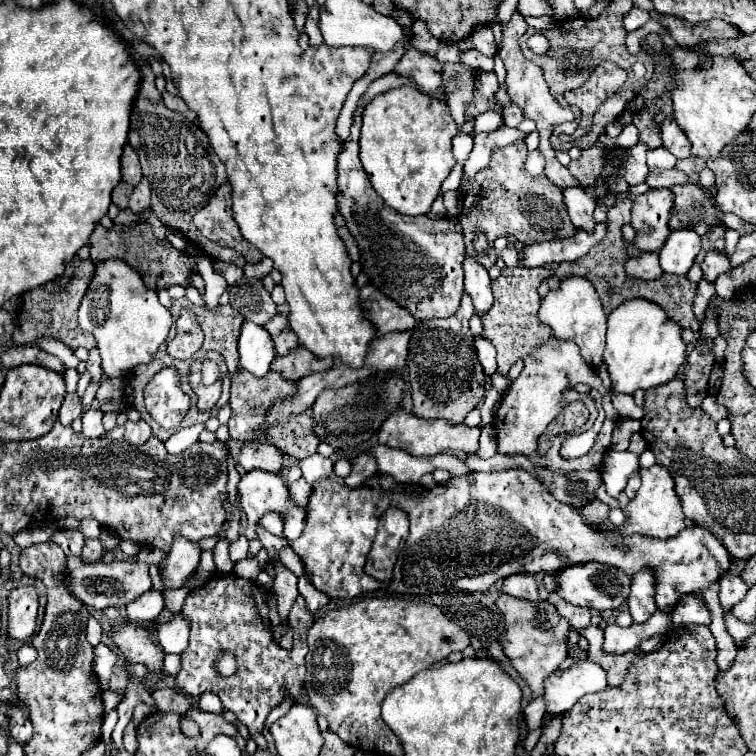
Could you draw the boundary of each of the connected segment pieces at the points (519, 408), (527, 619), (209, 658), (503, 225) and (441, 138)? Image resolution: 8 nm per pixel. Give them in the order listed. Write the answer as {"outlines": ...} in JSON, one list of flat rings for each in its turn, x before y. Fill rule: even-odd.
{"outlines":[[[550,338,544,346,540,346,540,350,528,354,528,358,524,358,524,370,512,382,510,390,506,392,496,410,494,426,498,438,498,452,534,456,538,436,564,410,566,392,572,390,578,382,602,386,596,370,584,362,574,342,558,342,556,338]],[[498,596,496,606,506,618,506,630,502,638,502,650,512,660,514,668,532,688,532,698,544,694,546,678,560,666,560,662,568,656,568,620,556,614,556,608,546,600,528,602,514,596]],[[216,576,210,578,202,588,192,590,180,610,180,616,190,622,190,644,180,654,182,668,174,678,176,688,188,696,198,698,204,692,218,694,224,710,234,712,234,716,248,726,258,748,268,748,262,728,270,710,286,698,298,698,304,692,304,656,308,654,306,632,314,622,314,614,308,612,306,600,298,596,288,614,288,624,294,630,294,644,290,650,282,648,272,636,268,598,270,596,262,586,240,576],[224,652,232,652,238,662,232,676,220,676,216,672,216,660]],[[516,140,510,146,498,148,492,154,490,166,480,170,474,178,462,182,464,190,464,210,460,216,466,250,474,252,474,234,482,232,488,242,498,236,512,234,516,240,524,244,552,240,552,238,570,238,576,234,574,224,566,208,562,206,562,194,556,184,552,184,546,176,530,176,524,168,526,160,526,144,524,140]],[[402,84,394,90,378,94,366,108,362,116,362,136,360,136,360,160,362,166,374,186,374,190,382,196,382,200,394,208,396,212,418,216,428,214,434,198,440,194,440,186,444,178,450,174,456,164,452,156,452,138,458,128,450,116,450,110,444,102,434,100,422,94,412,84]]]}

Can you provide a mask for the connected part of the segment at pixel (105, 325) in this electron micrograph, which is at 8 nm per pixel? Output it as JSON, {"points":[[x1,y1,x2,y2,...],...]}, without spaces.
{"points":[[106,260,96,266,88,292,82,298,80,326,94,334,102,356,106,378,128,374,138,364,148,364,170,332,170,312,164,308,154,290,146,288,140,274,124,260]]}

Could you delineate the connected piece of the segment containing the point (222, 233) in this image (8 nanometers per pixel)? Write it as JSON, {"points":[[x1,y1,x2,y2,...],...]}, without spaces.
{"points":[[224,184,218,188,218,192,214,192,214,196,210,198,210,202,194,216,194,226,212,242,220,244,220,246,228,246,238,250,246,262,258,262,262,258,262,254,242,238,232,212,232,198,230,198,230,186]]}

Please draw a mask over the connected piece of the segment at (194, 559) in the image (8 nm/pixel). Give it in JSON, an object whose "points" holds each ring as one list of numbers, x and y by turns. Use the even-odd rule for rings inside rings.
{"points":[[176,538,176,542,172,544,172,550,168,552,164,566,160,566,160,576,162,576,166,590,184,586,190,572,198,566,200,552,202,550,198,548,198,542]]}

